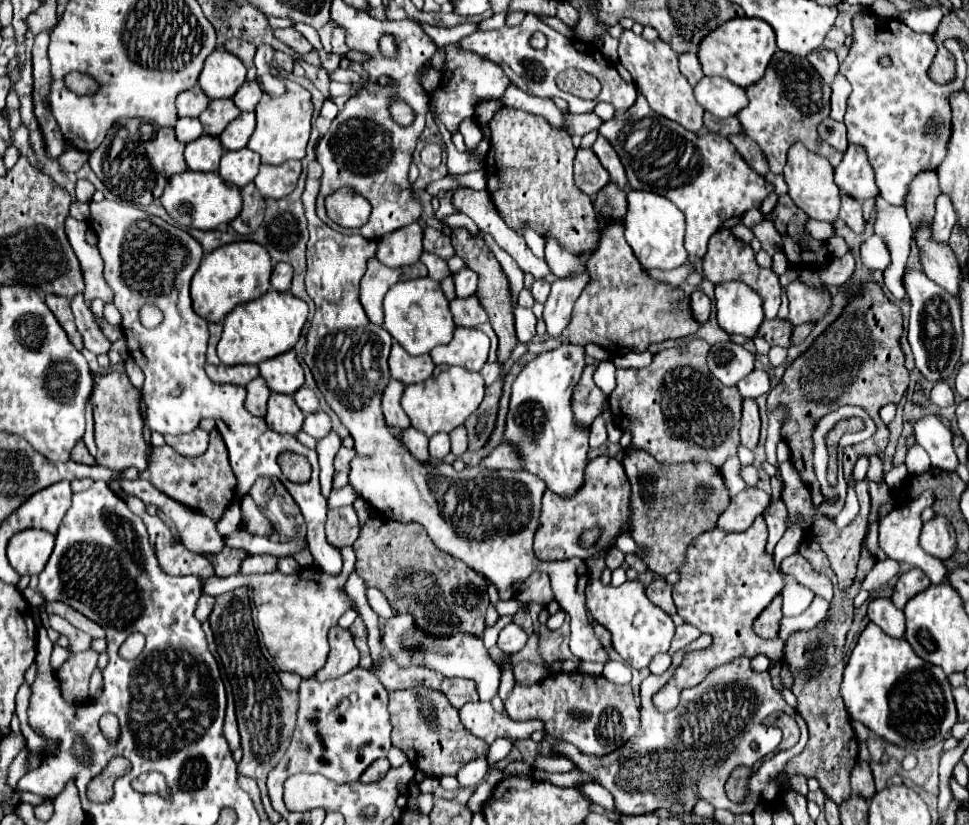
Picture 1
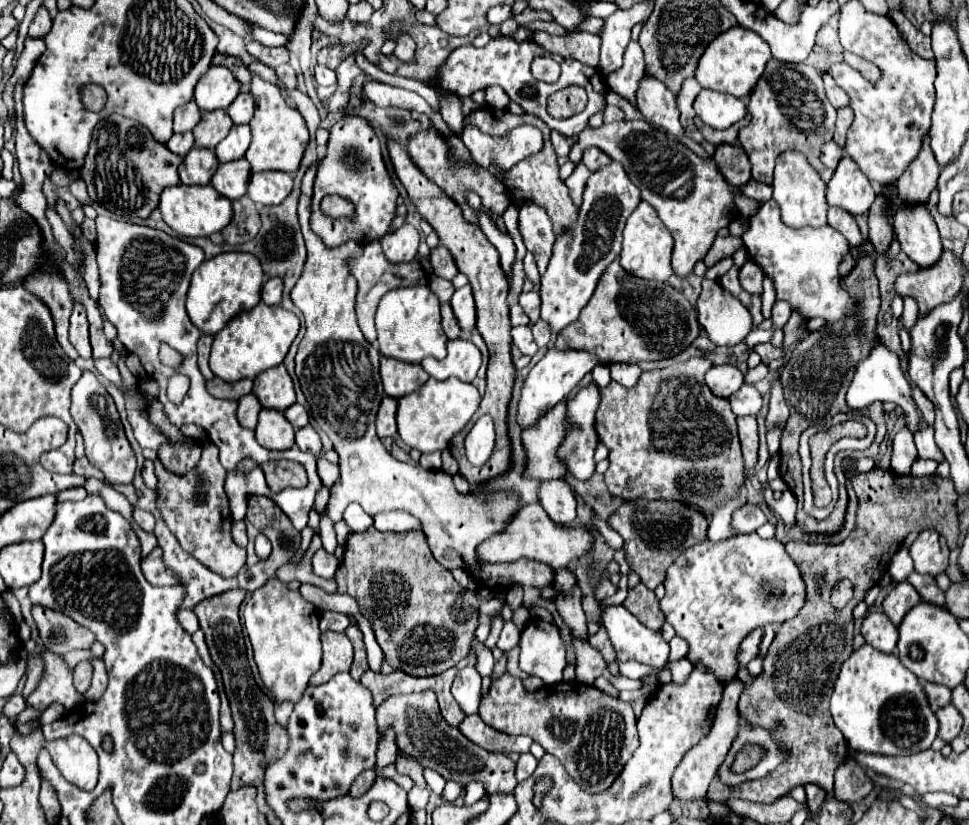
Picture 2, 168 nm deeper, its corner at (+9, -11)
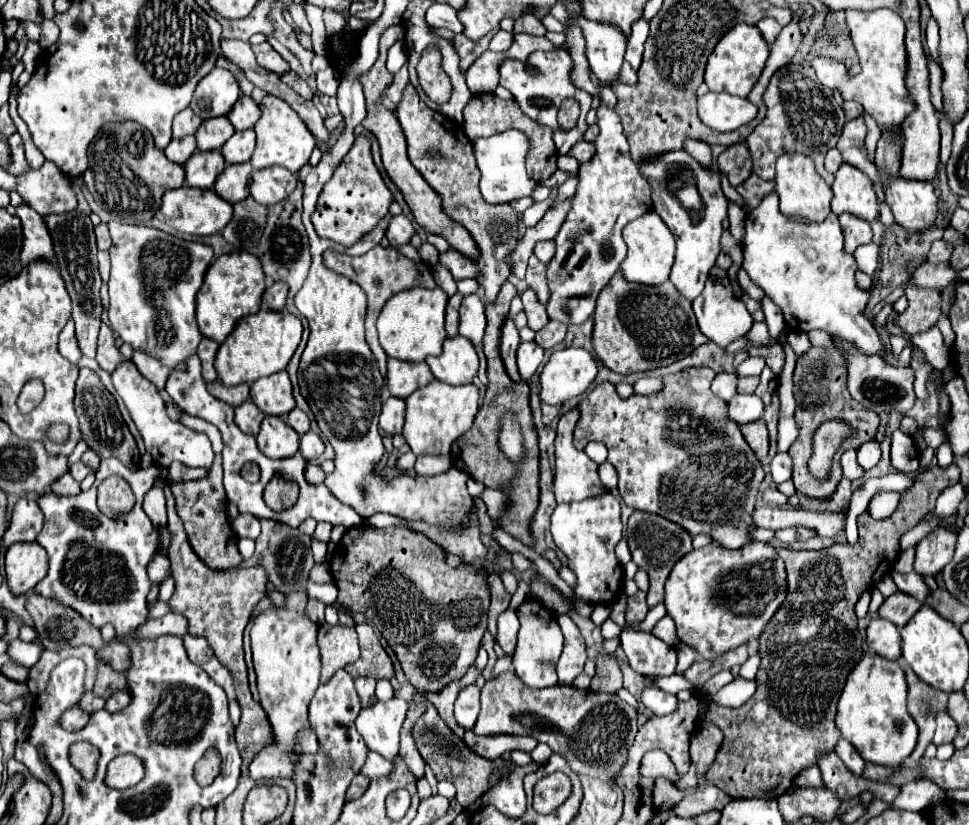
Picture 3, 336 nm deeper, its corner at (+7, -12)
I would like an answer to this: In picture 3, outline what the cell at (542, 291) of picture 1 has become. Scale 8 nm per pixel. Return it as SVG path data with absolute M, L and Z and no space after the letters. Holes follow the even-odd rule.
M527 289L525 293L521 293L521 299L523 299L523 307L525 307L525 313L527 313L527 319L529 319L529 327L533 331L539 331L549 321L547 313L545 313L545 305L537 299L533 289Z

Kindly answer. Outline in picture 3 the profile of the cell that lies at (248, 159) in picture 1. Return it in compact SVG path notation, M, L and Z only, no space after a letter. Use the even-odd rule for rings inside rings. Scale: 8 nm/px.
M251 163L241 165L227 165L225 171L217 177L213 189L229 203L237 203L249 195L249 183L251 183Z

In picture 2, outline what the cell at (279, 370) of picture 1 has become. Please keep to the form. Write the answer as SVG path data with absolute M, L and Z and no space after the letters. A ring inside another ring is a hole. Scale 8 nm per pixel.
M283 364L259 374L255 378L253 394L259 398L263 408L275 408L283 412L287 410L287 406L295 404L293 380Z

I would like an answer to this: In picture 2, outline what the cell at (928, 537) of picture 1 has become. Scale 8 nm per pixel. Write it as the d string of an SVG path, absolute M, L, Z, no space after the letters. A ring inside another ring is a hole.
M923 530L911 544L909 552L915 562L915 570L919 574L937 576L947 568L949 548L945 538L939 536L935 530Z

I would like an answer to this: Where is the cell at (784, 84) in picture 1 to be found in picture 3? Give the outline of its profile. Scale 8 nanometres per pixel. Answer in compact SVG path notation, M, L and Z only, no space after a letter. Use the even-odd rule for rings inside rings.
M789 63L777 69L767 85L767 91L763 93L763 103L767 107L767 115L747 137L753 173L765 181L771 181L775 177L777 157L789 151L799 151L815 161L817 173L825 177L827 183L831 185L833 173L825 171L823 157L825 151L829 151L829 147L835 147L845 123L845 115L841 105L835 101L833 91L821 87L815 69L809 67L807 63Z

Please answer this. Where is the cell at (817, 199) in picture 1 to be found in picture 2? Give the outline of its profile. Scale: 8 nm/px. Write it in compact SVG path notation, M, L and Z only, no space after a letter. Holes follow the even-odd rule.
M789 150L783 152L777 158L775 166L775 178L773 178L773 198L781 208L781 218L791 228L803 228L803 226L825 226L827 224L827 202L825 202L825 184L821 182L821 176L813 170L813 166L807 162L805 154Z

